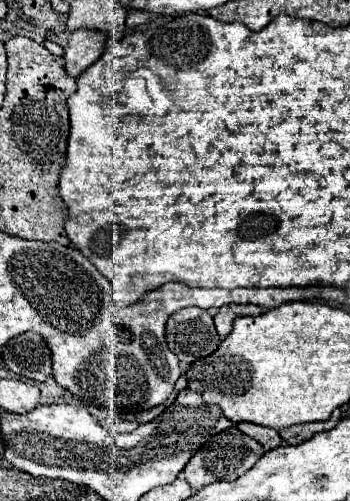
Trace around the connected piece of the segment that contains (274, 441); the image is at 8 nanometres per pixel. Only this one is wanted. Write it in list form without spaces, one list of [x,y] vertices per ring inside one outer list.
[[[238,424],[238,430],[248,434],[250,438],[254,438],[256,442],[260,442],[264,446],[264,450],[272,450],[272,448],[278,448],[282,446],[282,438],[276,430],[264,430],[264,426],[252,426],[252,424]]]

